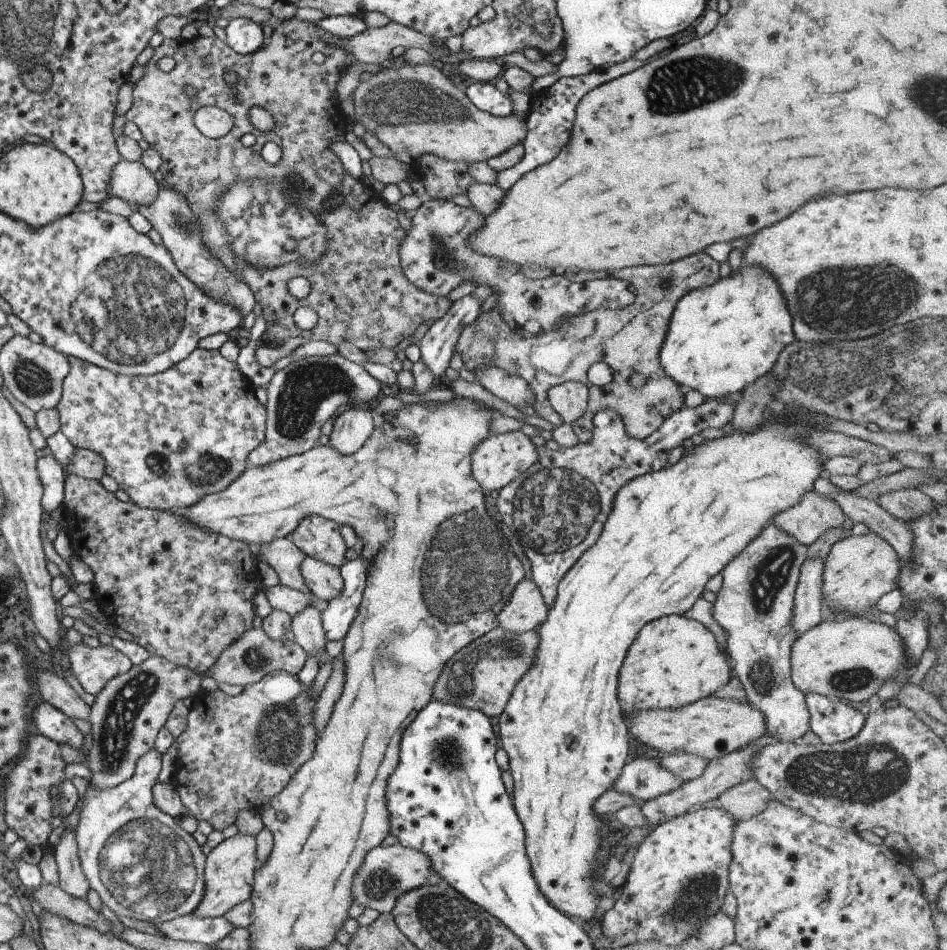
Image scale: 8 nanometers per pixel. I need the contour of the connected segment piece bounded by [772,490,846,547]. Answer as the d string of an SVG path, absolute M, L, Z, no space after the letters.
M812 490L804 494L796 506L776 514L772 522L778 526L778 530L786 532L807 547L816 542L826 530L842 526L844 520L846 516L838 502Z

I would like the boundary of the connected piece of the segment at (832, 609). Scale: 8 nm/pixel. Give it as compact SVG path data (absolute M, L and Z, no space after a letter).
M870 531L840 539L825 557L822 578L822 618L834 620L834 614L862 614L875 606L882 595L898 586L901 560L889 542Z

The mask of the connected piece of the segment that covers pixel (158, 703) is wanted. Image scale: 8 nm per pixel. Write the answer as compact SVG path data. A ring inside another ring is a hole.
M150 656L144 662L133 665L128 672L112 678L100 690L100 694L96 694L95 702L93 706L90 706L90 716L87 719L92 725L93 739L86 762L86 766L90 769L88 786L94 786L94 790L108 790L108 788L116 788L122 782L130 780L134 776L138 759L155 748L157 734L162 726L165 726L174 704L188 696L195 698L199 693L202 679L201 674L193 674L192 670L184 666L176 666L170 660L159 656Z

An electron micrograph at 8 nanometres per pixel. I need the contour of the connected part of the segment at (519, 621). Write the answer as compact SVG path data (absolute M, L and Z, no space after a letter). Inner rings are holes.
M522 579L512 592L504 610L496 616L498 627L522 634L532 631L548 618L549 606L533 579Z

